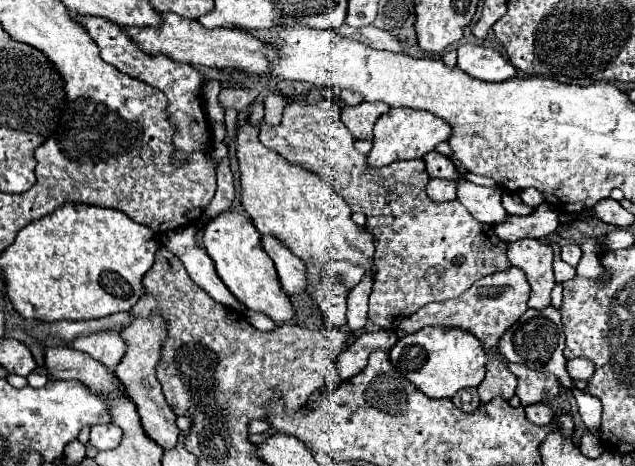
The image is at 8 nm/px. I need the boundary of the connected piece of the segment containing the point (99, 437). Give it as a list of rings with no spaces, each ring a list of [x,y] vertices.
[[[101,424],[101,426],[91,426],[91,444],[97,450],[111,450],[117,448],[121,442],[123,430],[115,424]]]

